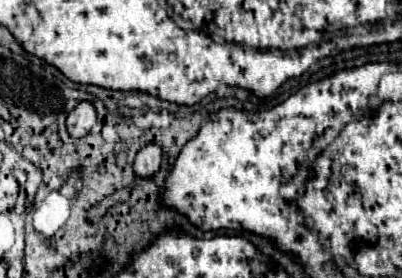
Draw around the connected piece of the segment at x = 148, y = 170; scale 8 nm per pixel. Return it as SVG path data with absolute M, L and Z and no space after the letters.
M148 144L144 146L136 158L134 158L134 174L138 178L150 178L160 170L160 160L162 160L162 150L156 144Z

